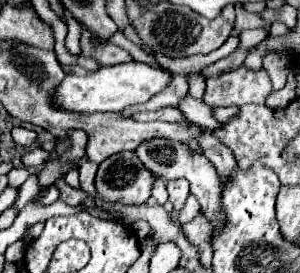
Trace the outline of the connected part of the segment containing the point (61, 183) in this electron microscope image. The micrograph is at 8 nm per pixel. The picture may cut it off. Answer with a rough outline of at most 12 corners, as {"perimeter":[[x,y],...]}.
{"perimeter":[[64,178],[54,184],[60,200],[68,206],[80,206],[92,198],[82,188],[72,188]]}

